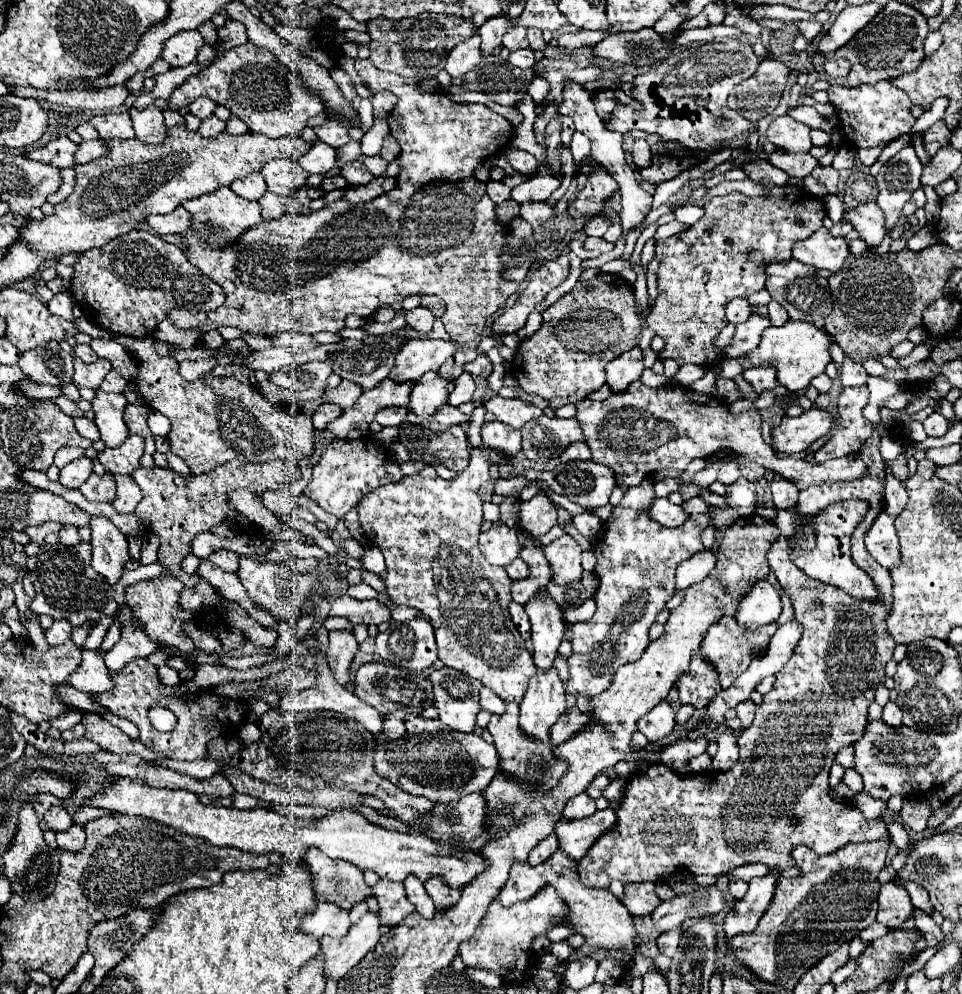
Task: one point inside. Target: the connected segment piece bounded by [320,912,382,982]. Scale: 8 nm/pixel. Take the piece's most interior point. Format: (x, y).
(341, 955)

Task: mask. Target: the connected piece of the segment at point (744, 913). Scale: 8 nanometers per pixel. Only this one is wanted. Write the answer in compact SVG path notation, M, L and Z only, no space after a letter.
M768 874L764 878L750 880L746 898L738 900L734 910L730 910L726 914L726 920L724 920L726 938L738 936L738 934L748 934L748 932L756 930L758 920L762 918L762 914L766 912L770 900L774 896L776 880L778 880L778 874Z

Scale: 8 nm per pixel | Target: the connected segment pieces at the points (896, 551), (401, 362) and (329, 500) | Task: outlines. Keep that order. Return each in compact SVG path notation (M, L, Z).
M880 512L876 522L870 526L866 534L866 548L876 562L884 568L894 568L900 562L900 548L898 548L898 534L894 528L894 518L886 512Z
M430 338L408 340L396 354L396 364L392 368L392 374L388 374L388 378L398 384L416 382L424 372L438 370L446 362L446 358L450 358L456 350L458 344L454 342Z
M334 440L326 450L322 452L322 458L318 466L312 470L312 480L304 488L304 494L312 498L320 508L326 512L334 514L336 518L344 518L358 502L372 490L390 484L390 482L400 482L402 480L402 470L400 464L388 456L382 448L378 450L374 442L364 442L364 440Z

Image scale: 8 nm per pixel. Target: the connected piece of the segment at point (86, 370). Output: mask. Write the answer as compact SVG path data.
M66 341L61 342L60 346L74 358L74 383L82 387L97 390L100 384L102 384L104 376L112 370L110 362L100 358L100 360L96 360L96 362L92 362L92 364L86 364L86 362L82 362L82 360L75 355L73 348Z

